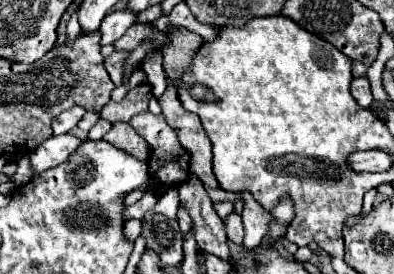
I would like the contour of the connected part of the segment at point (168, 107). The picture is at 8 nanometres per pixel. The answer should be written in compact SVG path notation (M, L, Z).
M168 87L168 89L164 91L164 95L160 97L160 107L162 107L162 115L164 115L166 123L168 123L172 129L176 129L178 139L180 139L180 145L190 153L190 172L196 174L198 179L204 183L204 189L208 191L210 199L212 199L212 201L230 201L230 203L241 199L240 193L228 193L228 191L224 191L224 189L218 185L218 181L216 181L216 177L214 177L214 173L212 173L212 143L210 143L210 139L206 137L206 133L204 133L204 129L202 129L202 123L198 121L198 115L186 111L186 109L182 107L182 103L180 103L180 99L178 99L178 95L176 95L176 87Z

